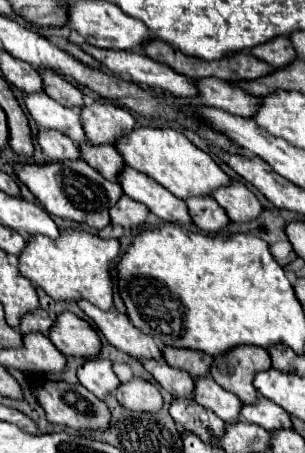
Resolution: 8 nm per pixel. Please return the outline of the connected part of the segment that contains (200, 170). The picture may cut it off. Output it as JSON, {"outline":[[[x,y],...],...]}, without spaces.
{"outline":[[[134,128],[134,132],[116,140],[114,148],[120,152],[124,164],[152,176],[182,200],[190,196],[210,196],[216,188],[228,184],[230,180],[210,154],[196,148],[182,132],[172,128]]]}

